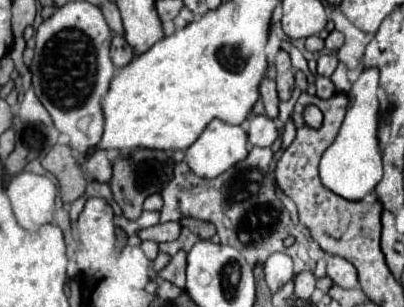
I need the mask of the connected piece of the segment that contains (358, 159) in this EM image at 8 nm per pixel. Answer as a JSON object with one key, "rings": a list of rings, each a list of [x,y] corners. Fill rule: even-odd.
{"rings":[[[368,67],[360,73],[360,77],[352,83],[352,89],[348,91],[348,113],[344,117],[344,123],[340,127],[340,133],[336,141],[326,149],[320,161],[320,179],[322,183],[334,191],[336,195],[360,201],[364,199],[382,179],[382,153],[378,145],[378,69]]]}

